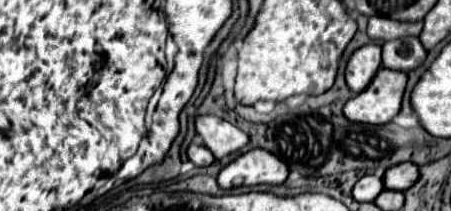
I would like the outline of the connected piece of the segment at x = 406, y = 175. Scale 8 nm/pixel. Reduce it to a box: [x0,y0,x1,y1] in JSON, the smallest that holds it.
[383,163,417,191]

